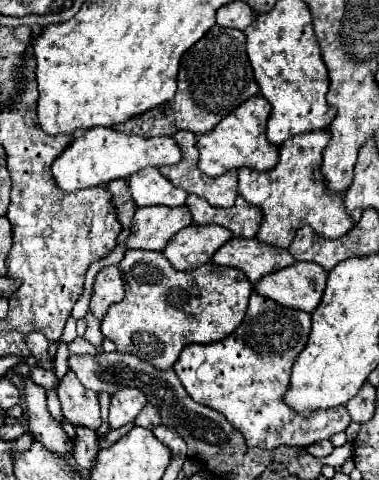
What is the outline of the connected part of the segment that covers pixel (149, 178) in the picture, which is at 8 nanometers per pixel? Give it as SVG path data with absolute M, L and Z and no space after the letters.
M144 168L144 172L136 172L136 176L128 178L132 198L136 206L184 206L188 192L172 186L158 168Z

